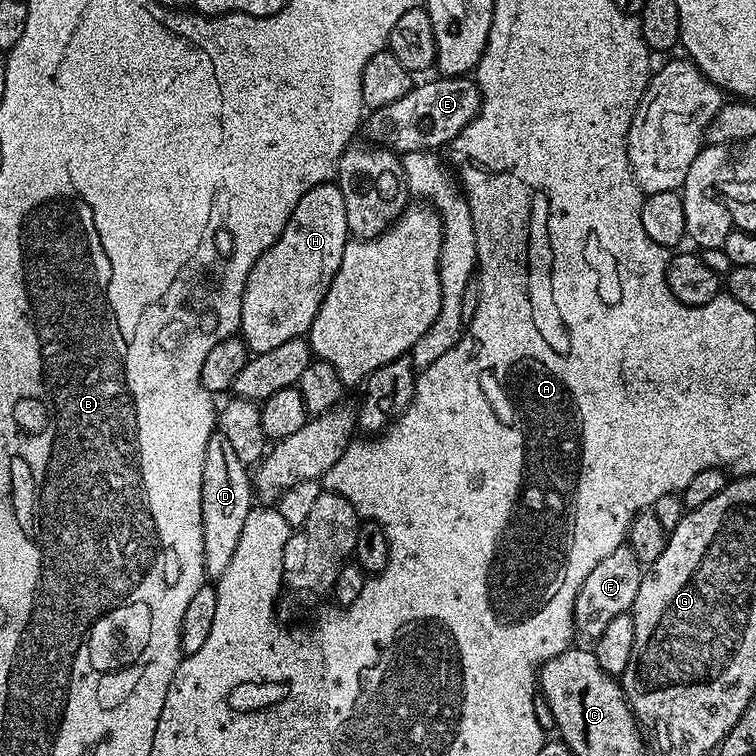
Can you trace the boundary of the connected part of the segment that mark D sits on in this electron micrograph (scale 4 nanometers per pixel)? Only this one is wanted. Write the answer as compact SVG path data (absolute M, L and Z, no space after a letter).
M219 430L213 432L202 466L202 546L204 571L209 577L219 578L230 566L230 558L234 558L234 550L238 550L246 514L254 507L252 496L254 498L254 480L249 465L234 454L234 446L230 446L226 434Z

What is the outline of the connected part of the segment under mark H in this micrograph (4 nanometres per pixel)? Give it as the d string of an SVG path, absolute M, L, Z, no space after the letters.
M339 183L319 184L314 190L308 190L302 196L302 202L294 208L294 214L290 214L286 230L282 230L280 237L263 252L248 275L242 294L238 332L249 353L266 354L266 350L274 350L282 346L282 342L299 340L307 333L322 306L322 298L326 298L326 290L330 290L330 282L334 282L334 274L338 274L338 266L342 266L342 254L349 239L346 202L342 202Z

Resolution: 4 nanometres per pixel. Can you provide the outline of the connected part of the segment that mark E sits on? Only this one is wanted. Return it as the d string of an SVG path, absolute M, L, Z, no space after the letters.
M453 76L435 79L428 80L425 84L417 83L409 92L402 94L398 102L390 102L390 106L369 111L362 124L363 135L368 135L365 137L371 143L378 144L382 148L391 148L397 154L443 149L480 113L480 88L472 78Z

